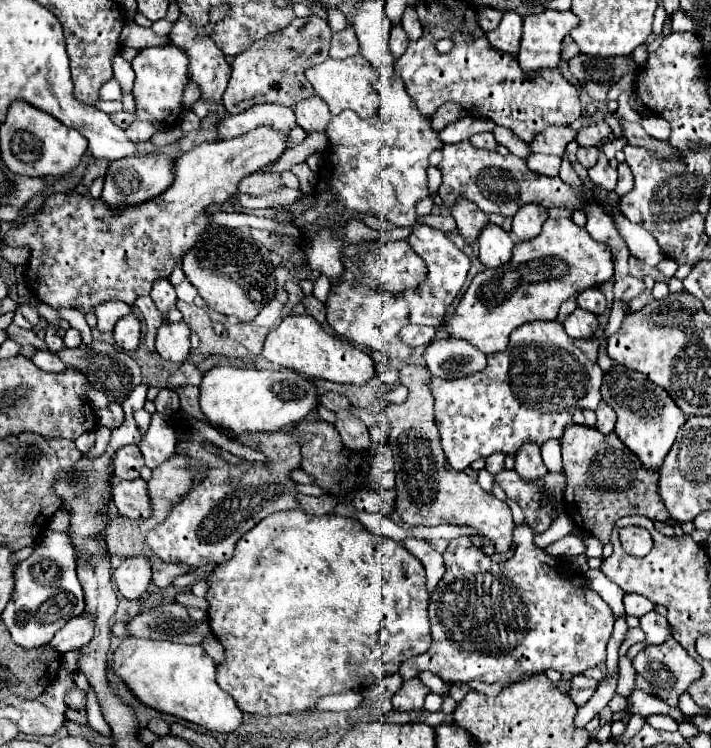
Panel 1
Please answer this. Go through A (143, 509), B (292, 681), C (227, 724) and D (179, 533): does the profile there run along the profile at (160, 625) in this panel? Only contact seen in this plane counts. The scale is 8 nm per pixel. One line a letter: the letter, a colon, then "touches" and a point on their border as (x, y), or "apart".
A: apart
B: touches (209, 626)
C: touches (163, 640)
D: apart

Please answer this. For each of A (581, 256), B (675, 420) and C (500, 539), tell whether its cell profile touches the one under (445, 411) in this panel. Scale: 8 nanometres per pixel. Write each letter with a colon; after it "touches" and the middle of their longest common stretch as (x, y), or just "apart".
A: touches (515, 329)
B: touches (601, 386)
C: touches (436, 429)

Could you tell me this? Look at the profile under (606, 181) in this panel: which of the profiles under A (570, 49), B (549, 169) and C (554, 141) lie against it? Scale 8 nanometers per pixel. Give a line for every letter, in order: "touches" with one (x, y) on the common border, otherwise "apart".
A: apart
B: apart
C: apart

